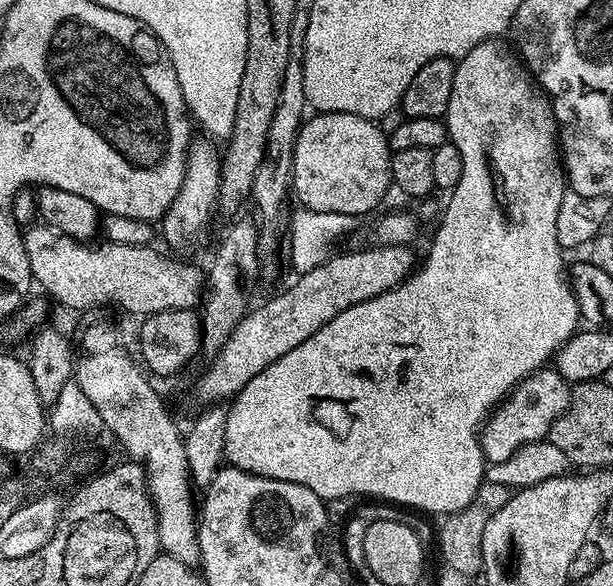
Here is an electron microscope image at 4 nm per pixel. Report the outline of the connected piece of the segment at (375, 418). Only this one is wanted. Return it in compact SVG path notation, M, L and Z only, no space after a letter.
M498 38L480 42L480 46L472 46L472 50L455 63L452 98L448 98L444 119L449 143L460 150L464 174L460 174L460 182L456 182L449 193L450 201L442 212L442 221L434 232L434 241L426 257L423 260L421 257L420 263L404 282L384 294L376 294L376 298L348 306L344 314L336 314L328 326L320 326L308 342L300 342L300 346L296 346L296 350L288 350L284 358L276 358L272 366L260 370L260 374L256 374L256 378L252 378L248 386L233 397L224 426L223 457L229 467L280 482L296 482L312 490L312 494L324 502L338 500L341 496L366 496L362 498L377 498L395 506L407 504L410 508L441 514L459 512L473 502L488 467L488 461L482 454L482 425L521 380L547 367L580 328L578 299L570 286L567 265L562 265L564 249L558 244L556 236L556 218L568 181L560 155L554 109L550 106L549 96L538 87L515 49L509 43L502 43L506 42Z

